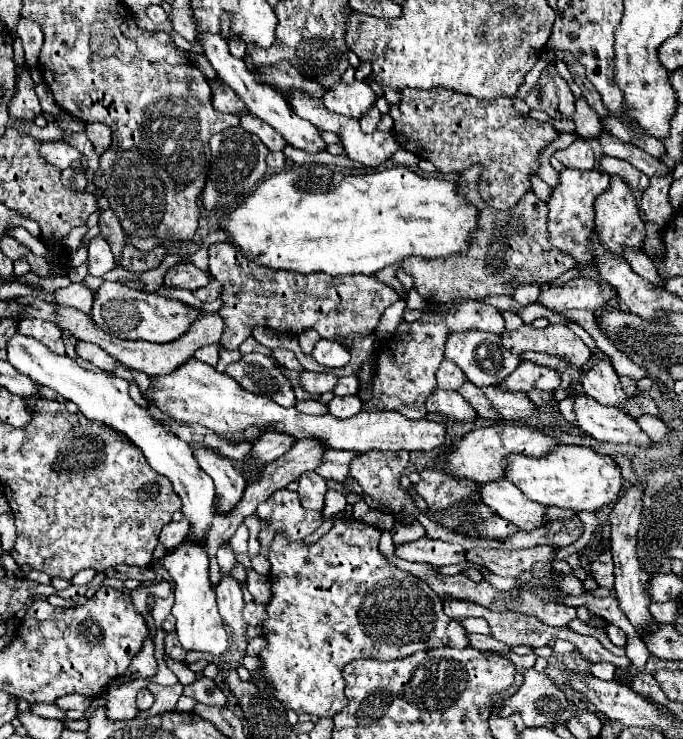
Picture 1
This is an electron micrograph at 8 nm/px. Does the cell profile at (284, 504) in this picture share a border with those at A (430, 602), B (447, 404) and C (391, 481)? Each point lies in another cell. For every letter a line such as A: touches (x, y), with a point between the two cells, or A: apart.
A: touches (285, 539)
B: apart
C: apart

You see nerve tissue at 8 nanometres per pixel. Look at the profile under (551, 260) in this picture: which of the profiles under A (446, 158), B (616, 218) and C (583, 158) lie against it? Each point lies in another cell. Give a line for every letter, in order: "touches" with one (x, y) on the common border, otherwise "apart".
A: touches (481, 196)
B: apart
C: apart

